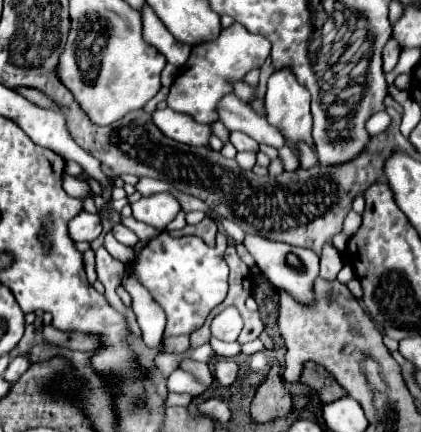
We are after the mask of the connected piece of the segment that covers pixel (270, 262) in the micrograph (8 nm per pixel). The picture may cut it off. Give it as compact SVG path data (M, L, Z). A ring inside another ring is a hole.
M245 235L243 245L253 255L255 263L263 271L263 275L277 289L285 289L289 295L297 297L297 301L311 303L309 299L313 299L313 281L317 279L317 273L319 273L317 253L313 253L311 249L301 249L301 247L295 247L295 245L285 245L281 241L269 241L269 239L257 237L257 235Z

